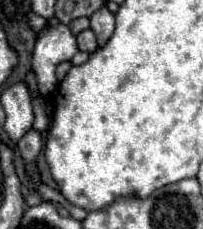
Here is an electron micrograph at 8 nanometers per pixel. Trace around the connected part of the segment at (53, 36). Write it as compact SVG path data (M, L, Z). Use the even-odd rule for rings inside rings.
M48 26L36 42L32 68L36 72L38 90L42 96L50 96L58 88L56 80L56 66L64 60L70 60L78 52L76 36L70 32L68 26Z

